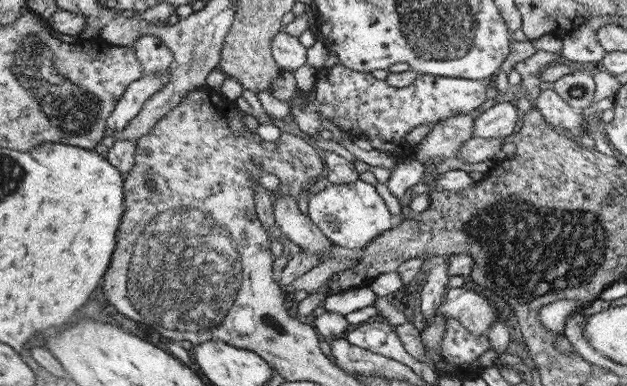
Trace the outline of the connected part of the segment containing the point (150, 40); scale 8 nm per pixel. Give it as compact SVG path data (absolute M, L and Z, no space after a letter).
M143 35L131 45L137 62L140 64L142 76L163 74L174 65L174 58L164 41L153 35Z

